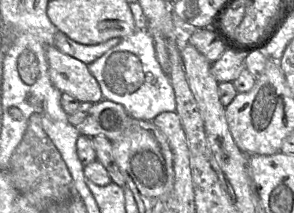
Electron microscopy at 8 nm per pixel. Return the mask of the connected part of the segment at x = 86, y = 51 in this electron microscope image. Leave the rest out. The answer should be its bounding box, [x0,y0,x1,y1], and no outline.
[53,30,121,65]

